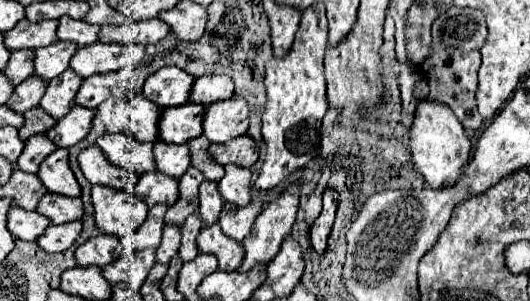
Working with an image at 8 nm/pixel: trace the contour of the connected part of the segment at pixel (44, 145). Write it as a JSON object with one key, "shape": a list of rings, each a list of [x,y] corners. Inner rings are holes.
{"shape":[[[34,135],[26,141],[26,149],[22,151],[22,155],[18,157],[18,167],[26,173],[36,173],[40,163],[52,153],[56,151],[56,145],[44,135]]]}

